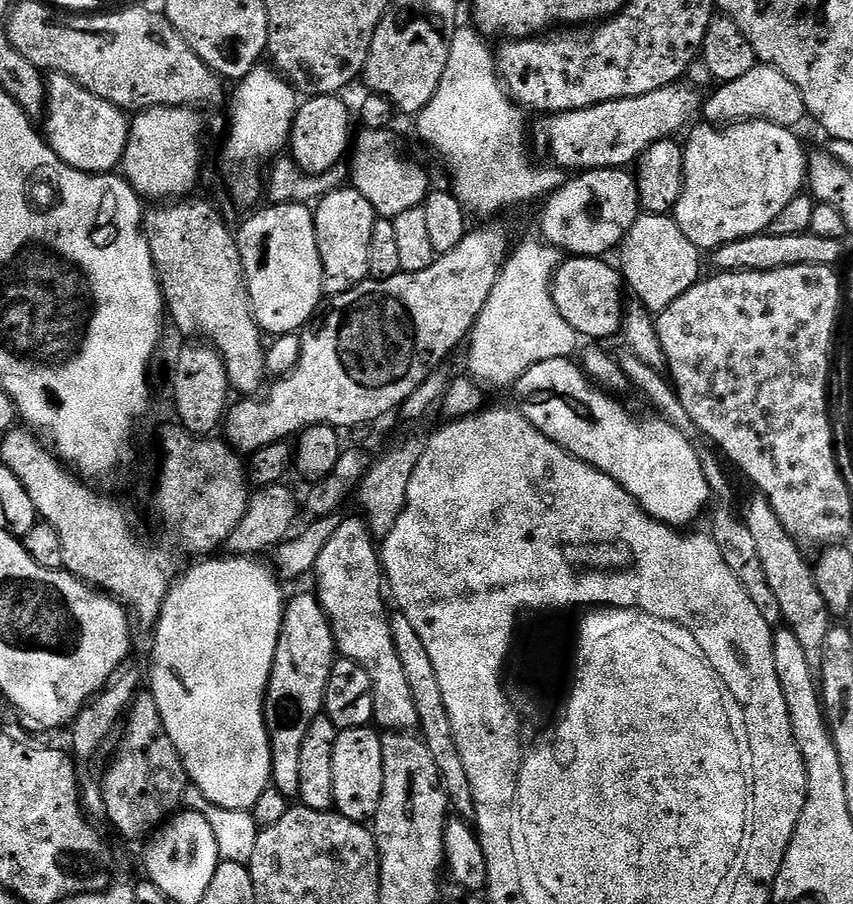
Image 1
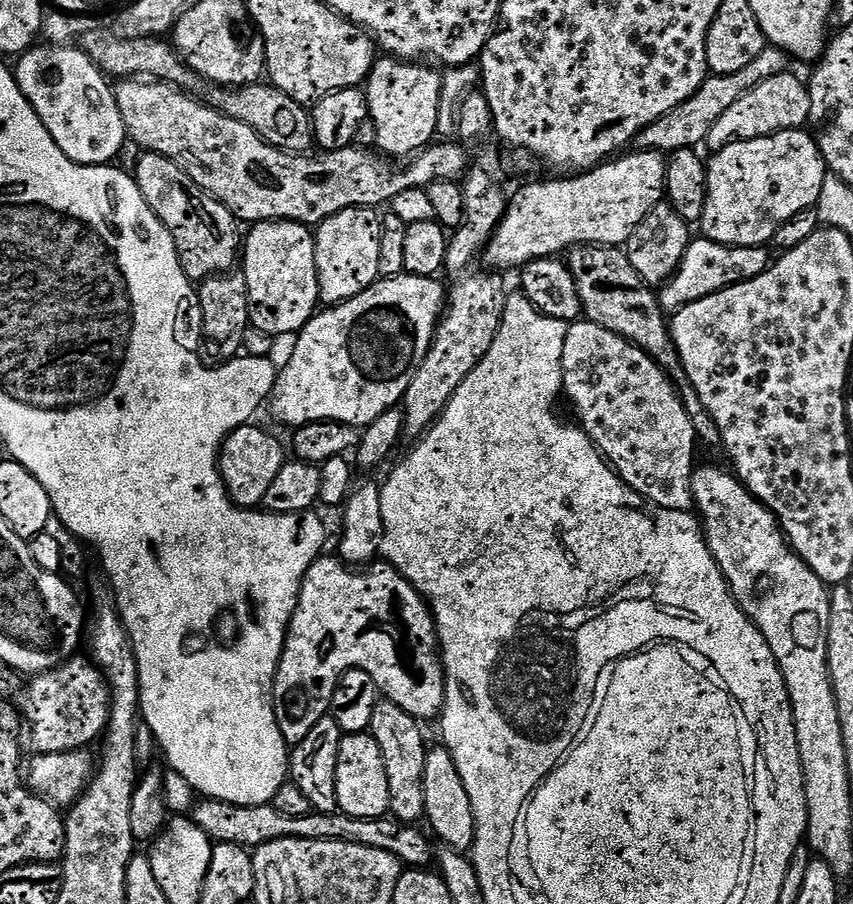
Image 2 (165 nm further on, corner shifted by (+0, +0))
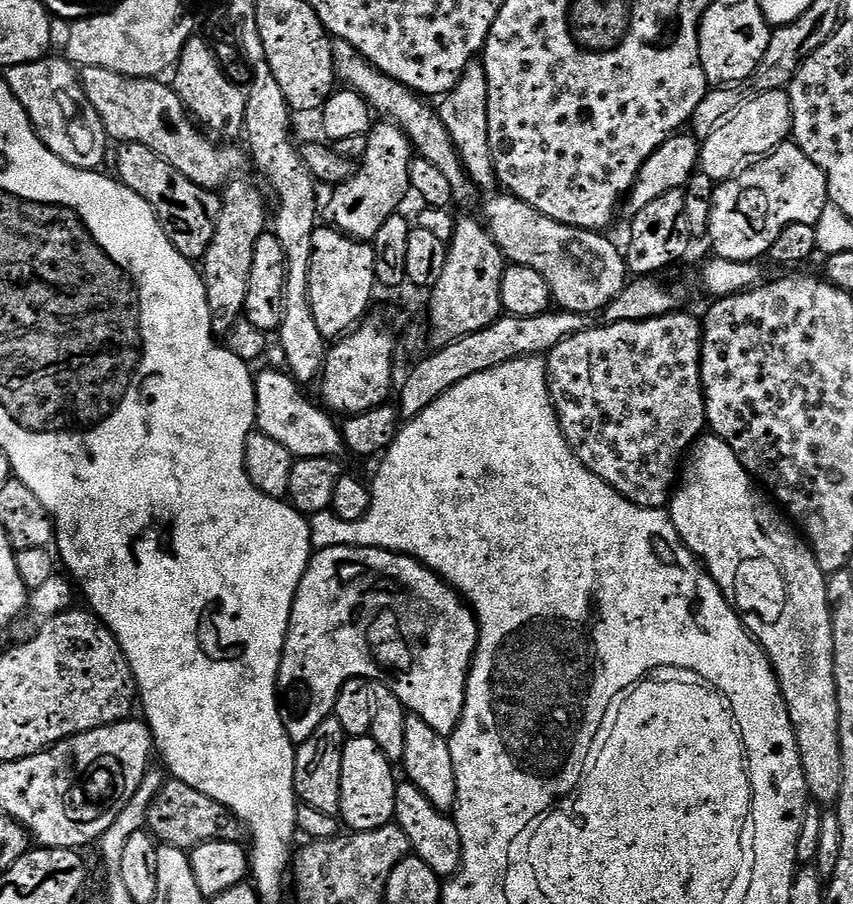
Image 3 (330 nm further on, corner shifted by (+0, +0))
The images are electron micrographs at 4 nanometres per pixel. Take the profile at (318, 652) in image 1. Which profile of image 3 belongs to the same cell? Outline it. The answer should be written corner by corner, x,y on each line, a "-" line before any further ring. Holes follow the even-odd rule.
321,548
308,561
306,574
302,574
302,582
294,594
294,606
288,623
286,642
280,659
280,669
276,679
276,706
280,709
282,726
286,726
288,737
293,744
299,746
318,730
318,726
326,717
333,715
336,710
336,699
342,686
348,680
363,678
369,682
384,684
404,703
405,709
411,715
422,718
429,726
434,726
438,734
451,737
453,730
458,726
464,709
466,686
468,685
468,671
472,669
472,659
478,646
480,628
476,625
476,616
472,609
464,603
455,588
445,584
444,579
437,572
430,571
418,560
406,556
402,552
388,552
385,548

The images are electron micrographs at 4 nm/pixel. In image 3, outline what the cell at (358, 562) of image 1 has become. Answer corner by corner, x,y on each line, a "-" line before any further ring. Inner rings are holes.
269,366
264,370
265,372
257,371
254,376
256,428
265,432
270,438
274,438
274,442
286,446
286,450
290,450
290,454
296,460
322,458
323,456
343,457
346,452
344,433
338,424
331,420
333,417
315,399
314,401
307,400
304,397
305,389
287,371

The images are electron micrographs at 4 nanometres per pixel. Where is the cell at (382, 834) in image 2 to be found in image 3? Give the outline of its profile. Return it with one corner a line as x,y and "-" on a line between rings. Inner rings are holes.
165,779
157,796
150,803
147,831
160,844
169,844
175,848
191,850
202,842
237,842
242,836
242,825
235,814
226,806
198,794
194,786
186,786
181,780

